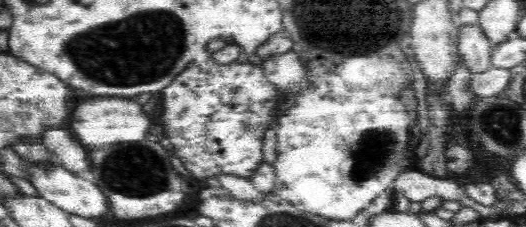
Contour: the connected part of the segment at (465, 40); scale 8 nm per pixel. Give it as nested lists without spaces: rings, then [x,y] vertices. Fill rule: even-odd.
[[[479,24],[459,28],[459,56],[472,75],[485,73],[492,68],[492,48],[493,45],[489,43],[489,39],[485,37],[485,32],[479,27]]]

